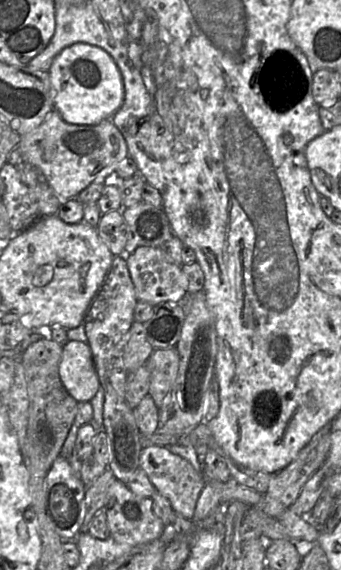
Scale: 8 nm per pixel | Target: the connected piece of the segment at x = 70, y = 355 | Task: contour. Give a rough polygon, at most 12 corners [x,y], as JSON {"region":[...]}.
{"region":[[68,341],[60,379],[77,402],[100,388],[88,343]]}

